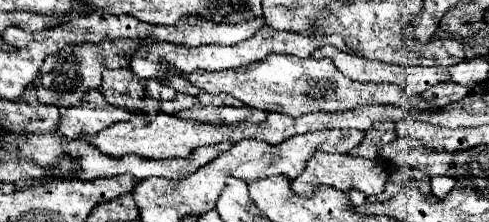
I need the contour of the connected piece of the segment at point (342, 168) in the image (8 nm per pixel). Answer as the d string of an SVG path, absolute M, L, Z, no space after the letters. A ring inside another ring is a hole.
M314 151L314 155L308 159L306 169L294 179L294 191L302 195L310 195L310 187L314 185L328 185L340 191L348 189L358 189L366 195L380 195L384 191L384 185L390 175L390 165L386 165L382 159L362 159L354 157L348 153L324 153L324 151Z

